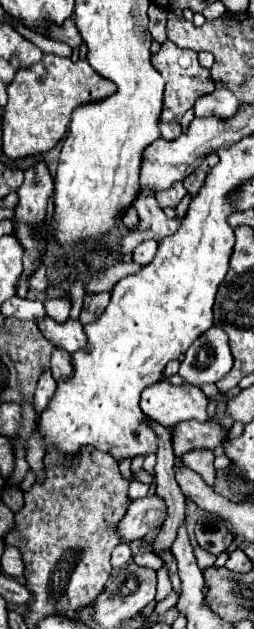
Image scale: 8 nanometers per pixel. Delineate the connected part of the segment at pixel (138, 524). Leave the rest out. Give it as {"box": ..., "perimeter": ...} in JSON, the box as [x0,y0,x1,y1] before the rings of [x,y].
{"box":[116,497,166,543],"perimeter":[[[144,497],[130,503],[126,515],[116,525],[116,535],[122,543],[144,539],[152,529],[162,527],[166,519],[166,507],[160,497]]]}

